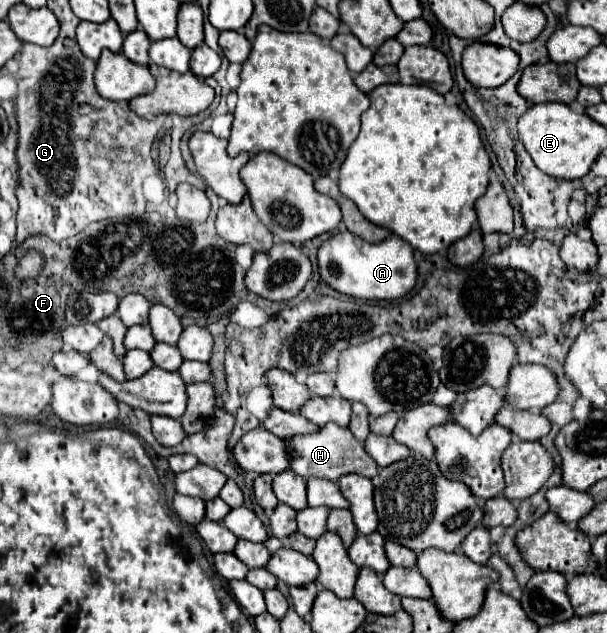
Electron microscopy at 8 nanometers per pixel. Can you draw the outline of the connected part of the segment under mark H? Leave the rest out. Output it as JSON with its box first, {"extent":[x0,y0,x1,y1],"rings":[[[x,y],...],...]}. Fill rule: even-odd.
{"extent":[288,424,378,480],"rings":[[[326,424],[324,428],[320,428],[320,432],[316,434],[306,434],[306,436],[294,436],[288,440],[290,444],[290,468],[294,472],[298,472],[302,478],[310,478],[310,476],[318,476],[318,478],[326,478],[326,480],[338,480],[344,474],[360,474],[366,478],[374,478],[378,476],[378,466],[374,464],[374,460],[370,460],[370,456],[364,450],[364,444],[360,440],[354,438],[354,434],[348,428],[342,428],[338,424]]]}

